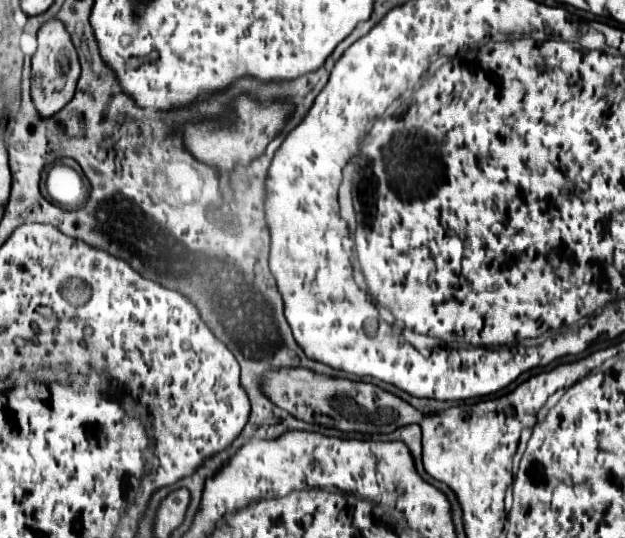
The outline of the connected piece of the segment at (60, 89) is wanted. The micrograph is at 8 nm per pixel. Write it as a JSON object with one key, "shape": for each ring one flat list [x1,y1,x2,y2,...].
{"shape":[[56,19,44,23,38,31,38,51,32,57,32,103,42,119,48,119,48,115,56,115,56,111,62,111,72,101,78,77,78,55,64,25]]}

